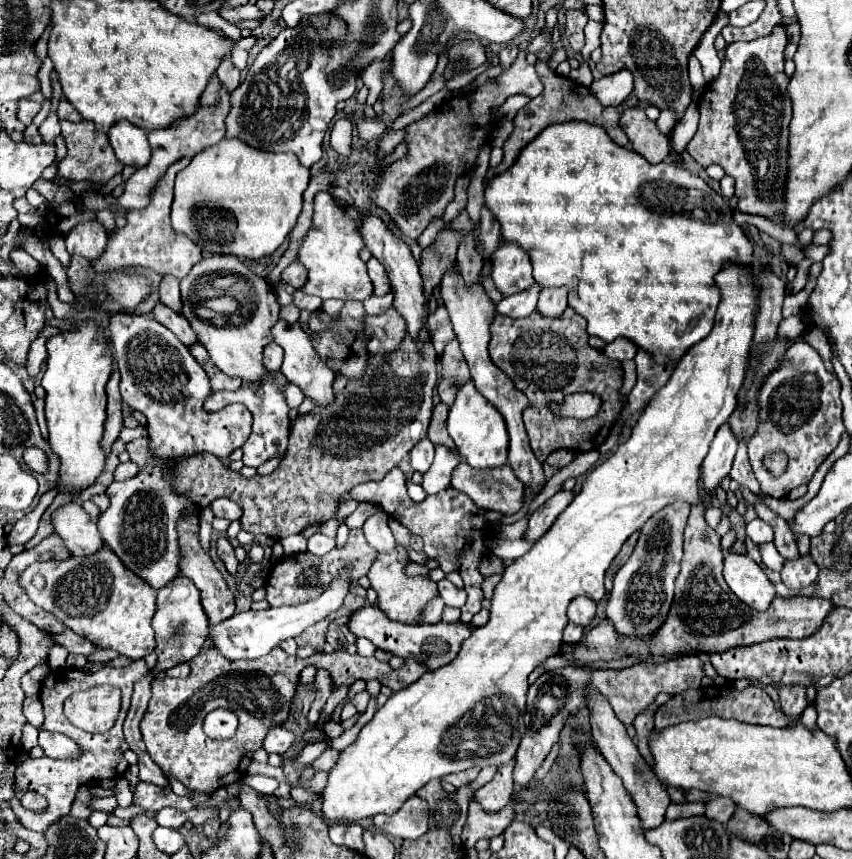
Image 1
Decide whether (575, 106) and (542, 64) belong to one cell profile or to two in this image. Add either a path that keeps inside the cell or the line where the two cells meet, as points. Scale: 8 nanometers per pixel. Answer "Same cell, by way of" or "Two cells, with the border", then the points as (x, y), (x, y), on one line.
Same cell, by way of (555, 82)

